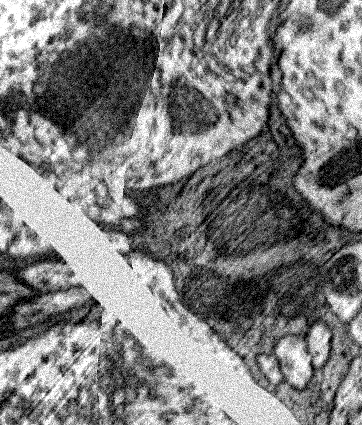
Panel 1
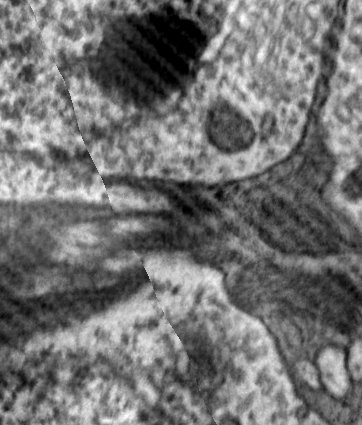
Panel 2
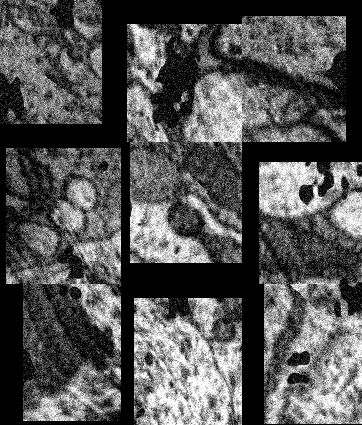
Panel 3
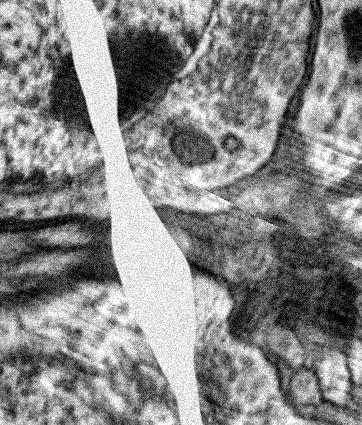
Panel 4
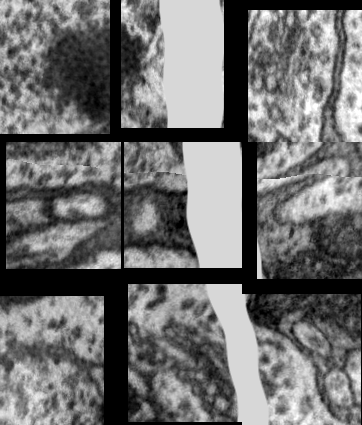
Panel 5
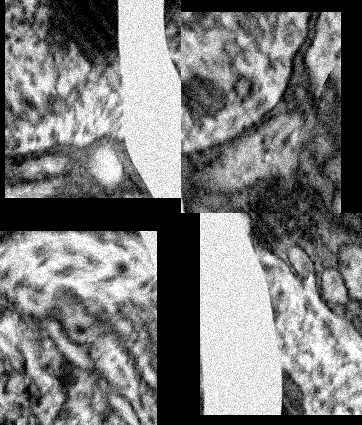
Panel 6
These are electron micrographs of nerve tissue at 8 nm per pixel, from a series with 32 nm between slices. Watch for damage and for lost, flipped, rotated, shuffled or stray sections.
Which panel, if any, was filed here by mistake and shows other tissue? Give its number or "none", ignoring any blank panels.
3

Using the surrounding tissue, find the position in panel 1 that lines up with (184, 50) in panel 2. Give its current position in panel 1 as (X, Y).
(139, 77)

